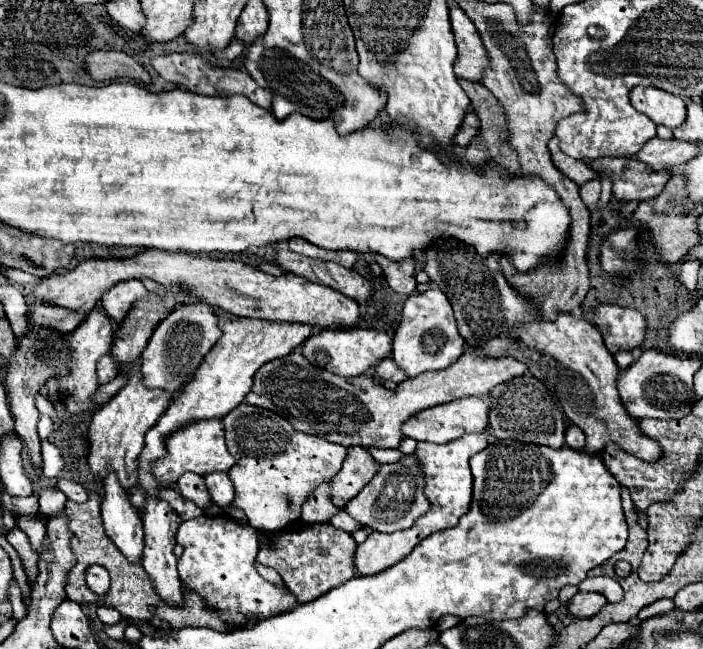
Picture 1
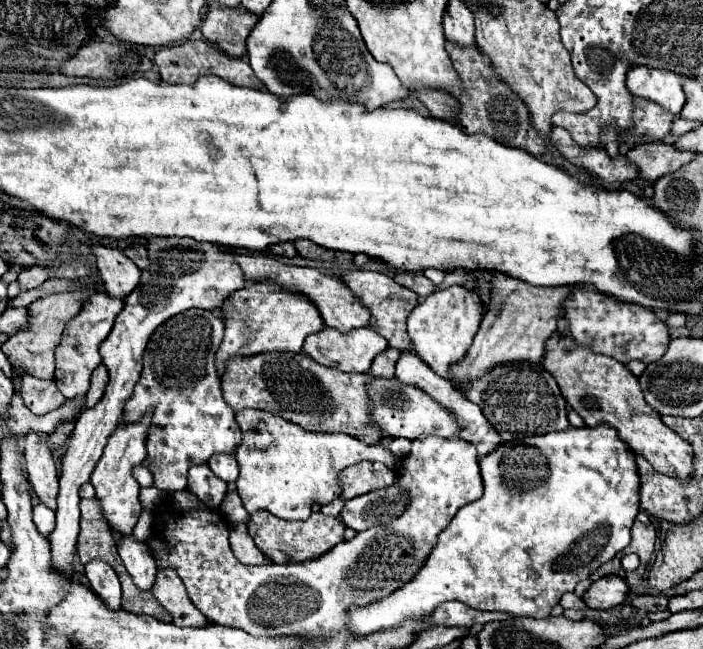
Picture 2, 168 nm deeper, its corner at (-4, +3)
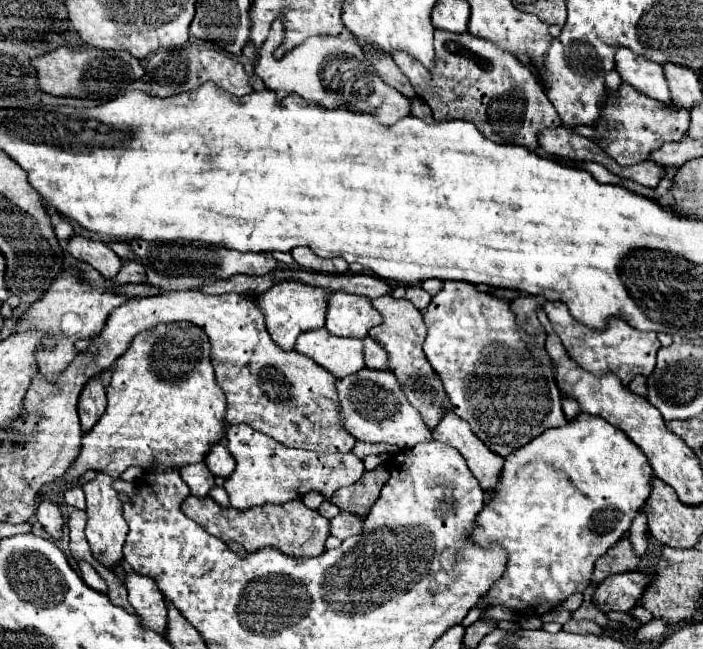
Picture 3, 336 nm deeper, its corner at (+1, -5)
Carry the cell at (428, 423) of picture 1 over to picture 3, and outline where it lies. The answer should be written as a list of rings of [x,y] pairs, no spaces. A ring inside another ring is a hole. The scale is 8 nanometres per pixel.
[[[362,369],[354,377],[338,379],[338,397],[344,413],[346,431],[358,441],[390,443],[400,449],[412,449],[416,443],[432,441],[432,429],[422,421],[422,415],[408,403],[394,373]]]

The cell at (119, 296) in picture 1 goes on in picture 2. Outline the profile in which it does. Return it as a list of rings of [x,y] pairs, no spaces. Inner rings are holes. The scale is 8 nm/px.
[[[93,245],[91,253],[97,257],[99,277],[105,285],[105,291],[111,297],[123,299],[137,287],[141,269],[129,257],[125,257],[119,249]]]

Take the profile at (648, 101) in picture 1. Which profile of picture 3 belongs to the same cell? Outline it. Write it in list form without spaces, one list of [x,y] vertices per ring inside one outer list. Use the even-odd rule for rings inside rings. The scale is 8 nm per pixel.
[[[618,49],[616,71],[624,83],[632,85],[636,91],[644,93],[646,97],[652,97],[664,105],[672,101],[668,81],[664,77],[664,69],[658,63],[646,57],[638,57],[628,49]]]

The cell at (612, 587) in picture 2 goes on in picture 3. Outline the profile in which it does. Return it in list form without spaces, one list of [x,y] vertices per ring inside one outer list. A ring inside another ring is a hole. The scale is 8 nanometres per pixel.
[[[640,571],[612,575],[602,583],[598,583],[592,595],[592,605],[604,613],[630,611],[636,607],[648,583],[650,583],[648,577],[642,575]]]

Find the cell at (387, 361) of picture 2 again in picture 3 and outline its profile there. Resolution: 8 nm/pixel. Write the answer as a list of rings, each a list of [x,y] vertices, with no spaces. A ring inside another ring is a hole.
[[[370,337],[364,339],[364,345],[366,345],[366,367],[372,367],[372,369],[388,369],[390,371],[386,351],[376,341],[370,341]]]

